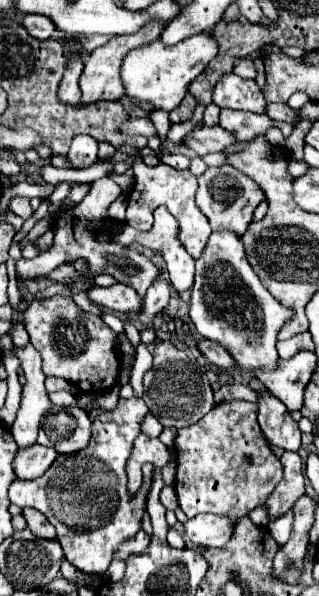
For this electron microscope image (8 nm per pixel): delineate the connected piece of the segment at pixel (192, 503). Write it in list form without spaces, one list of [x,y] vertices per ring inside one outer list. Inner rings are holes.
[[[222,402],[216,404],[202,420],[196,424],[182,428],[176,432],[174,450],[176,450],[176,494],[180,508],[186,516],[196,516],[202,512],[212,514],[224,514],[226,518],[232,518],[234,524],[248,516],[256,506],[264,504],[266,498],[272,494],[272,490],[278,486],[280,478],[283,478],[283,466],[280,460],[270,452],[266,446],[266,440],[262,436],[262,430],[256,420],[258,406],[254,402]]]

